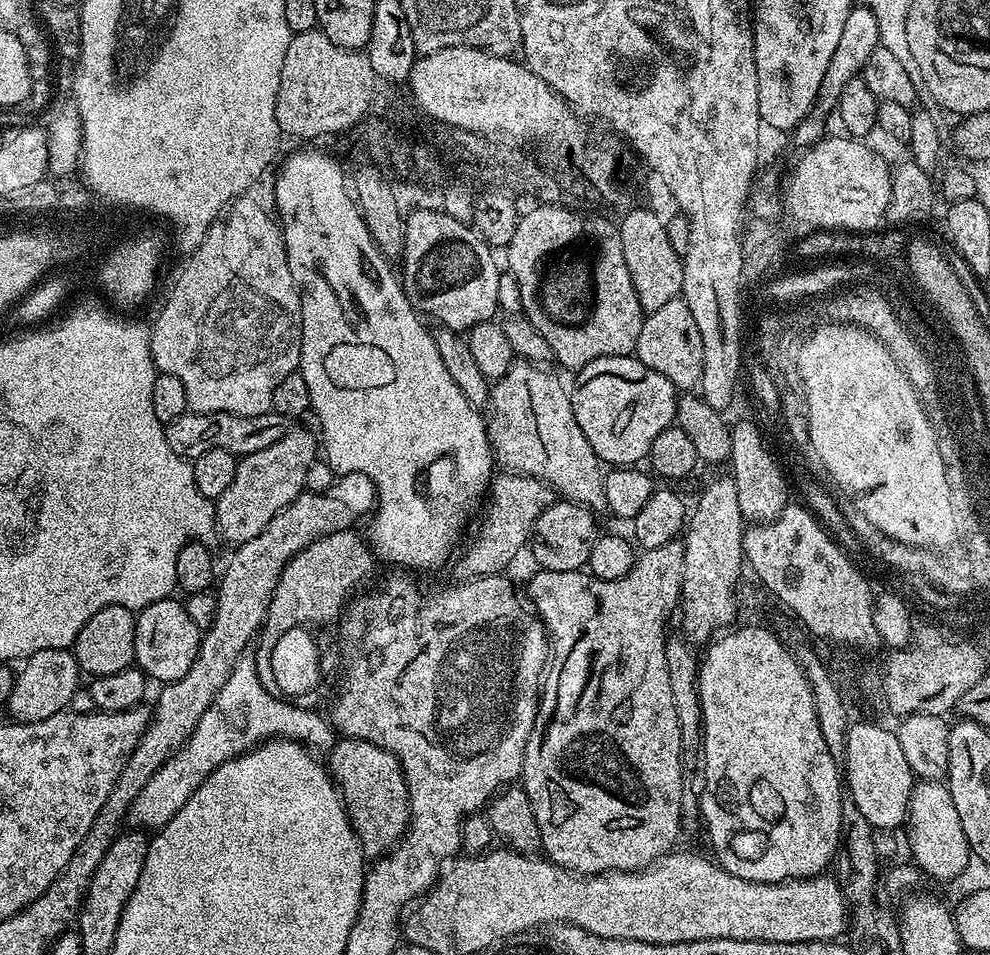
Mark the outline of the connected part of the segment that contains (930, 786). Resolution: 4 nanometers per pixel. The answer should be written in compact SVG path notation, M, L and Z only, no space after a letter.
M917 779L912 786L912 793L910 794L910 802L908 803L908 818L906 821L906 829L908 828L908 848L912 851L911 863L915 865L921 873L924 872L932 880L956 880L964 871L968 868L968 863L973 863L974 857L970 846L966 842L966 833L962 831L962 822L958 819L958 809L954 807L954 798L950 798L950 790L948 789L947 783L944 780L922 780Z

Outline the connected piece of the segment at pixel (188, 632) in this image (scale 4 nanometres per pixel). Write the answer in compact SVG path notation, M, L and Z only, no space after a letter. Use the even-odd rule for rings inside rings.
M179 599L159 600L135 613L136 633L134 634L135 667L153 681L160 680L161 685L173 684L181 680L194 666L194 658L200 649L202 629L194 626L190 614L186 614ZM156 679L156 680L155 680Z

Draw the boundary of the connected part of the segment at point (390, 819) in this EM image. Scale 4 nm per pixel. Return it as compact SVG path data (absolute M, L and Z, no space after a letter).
M353 736L337 739L336 743L327 749L326 756L328 756L328 760L326 759L328 775L344 799L344 809L348 812L348 820L352 823L360 845L364 847L365 857L379 858L385 852L392 851L397 842L404 837L404 831L408 829L408 822L412 819L406 778L398 758L390 754L390 750L382 750L382 746L374 746L374 742L366 742Z

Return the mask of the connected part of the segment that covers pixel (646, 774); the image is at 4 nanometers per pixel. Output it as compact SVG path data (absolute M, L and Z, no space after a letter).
M677 538L657 548L643 549L643 551L637 555L636 562L632 565L632 569L617 580L603 580L602 578L593 576L592 573L587 570L578 572L545 572L543 570L536 570L536 573L532 576L532 581L528 584L528 592L526 591L527 599L529 601L536 600L536 604L534 603L534 611L536 615L544 621L544 627L548 629L548 635L551 637L552 641L550 644L550 667L547 669L546 679L542 684L540 705L536 707L536 721L530 730L530 738L526 742L522 787L526 790L526 794L530 798L530 806L534 810L534 818L538 822L540 848L542 849L543 855L551 860L553 864L557 864L559 868L567 868L569 872L575 872L586 876L594 876L606 872L639 872L640 869L648 867L649 864L655 864L657 860L660 860L663 856L667 856L669 852L677 847L676 839L680 836L680 820L682 821L680 803L686 791L686 785L684 785L684 759L686 759L686 753L684 749L680 747L682 734L678 730L678 714L674 710L674 690L670 690L670 670L666 670L666 633L669 631L669 629L667 630L668 615L671 614L672 607L674 607L675 604L677 607L678 601L682 596L682 582L684 581L685 570L686 550L684 549L683 539Z

